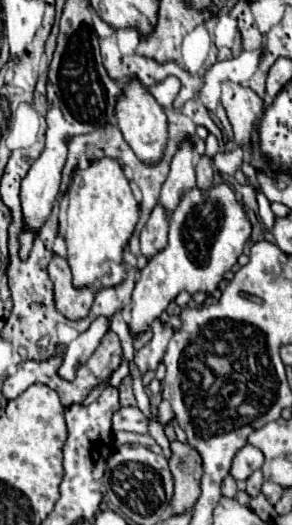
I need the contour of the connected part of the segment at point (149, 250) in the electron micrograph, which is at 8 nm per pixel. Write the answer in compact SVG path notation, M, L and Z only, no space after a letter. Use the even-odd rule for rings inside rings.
M158 203L152 213L150 219L144 227L144 231L140 233L140 247L142 247L142 255L152 257L156 255L160 249L164 249L166 245L166 235L168 235L168 211L164 209L162 203Z

